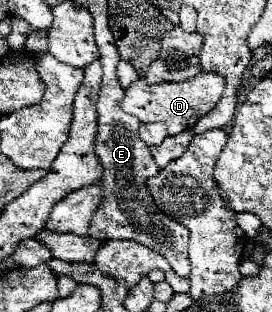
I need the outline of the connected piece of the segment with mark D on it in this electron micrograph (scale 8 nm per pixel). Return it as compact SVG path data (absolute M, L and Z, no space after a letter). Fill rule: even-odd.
M200 71L196 77L180 83L148 85L144 79L138 79L126 89L124 99L120 101L120 107L126 113L136 115L142 123L164 123L168 127L168 133L176 135L184 129L194 127L194 123L202 115L212 111L220 101L222 91L224 91L224 77L214 75L214 71Z

